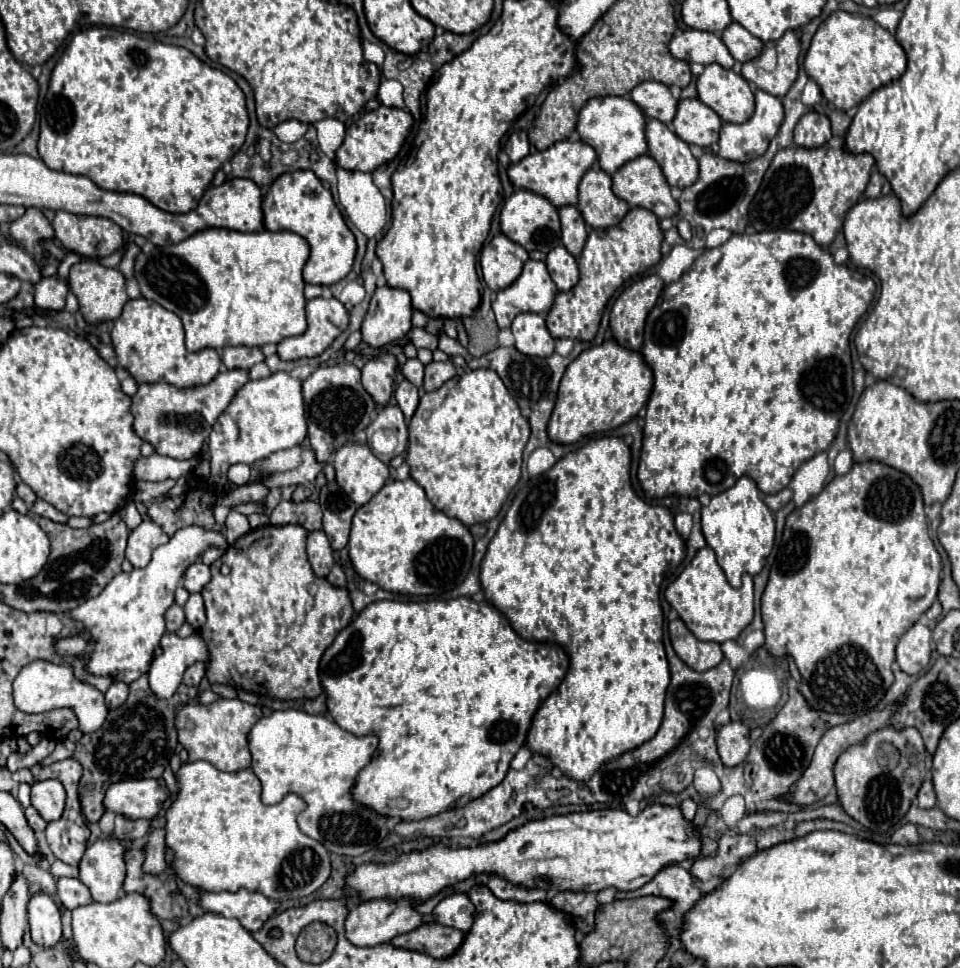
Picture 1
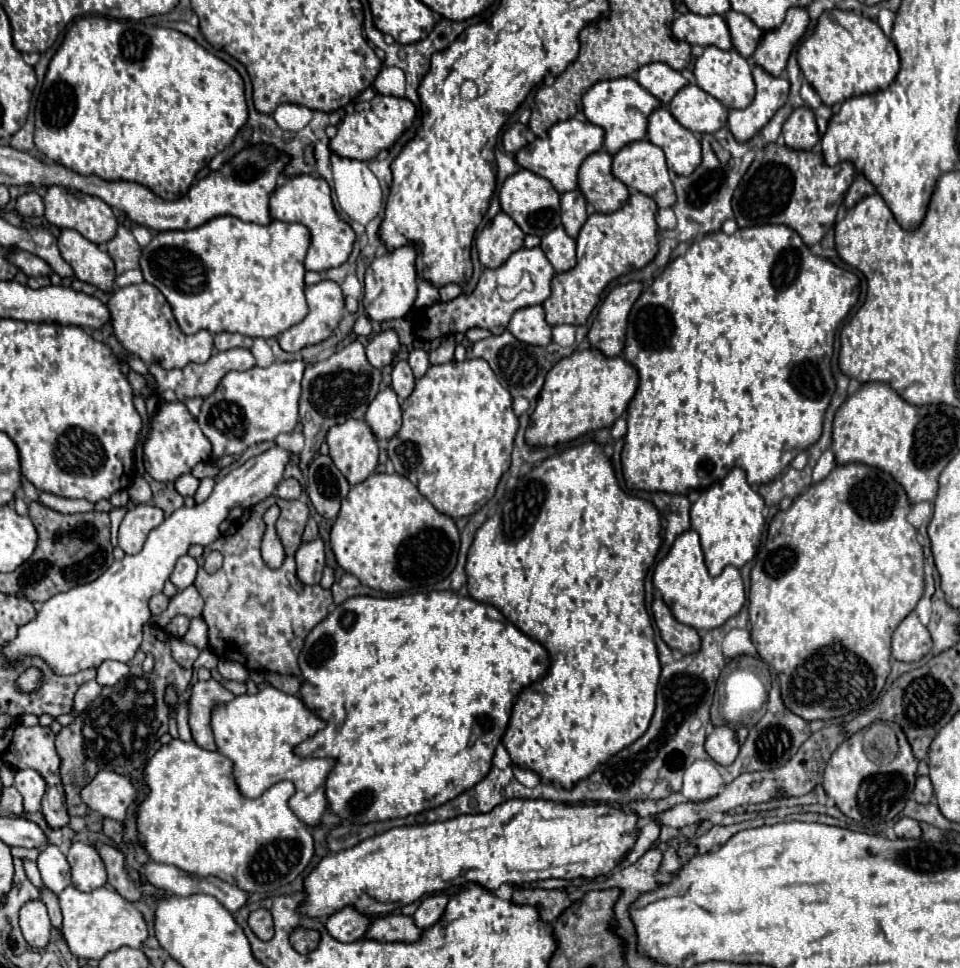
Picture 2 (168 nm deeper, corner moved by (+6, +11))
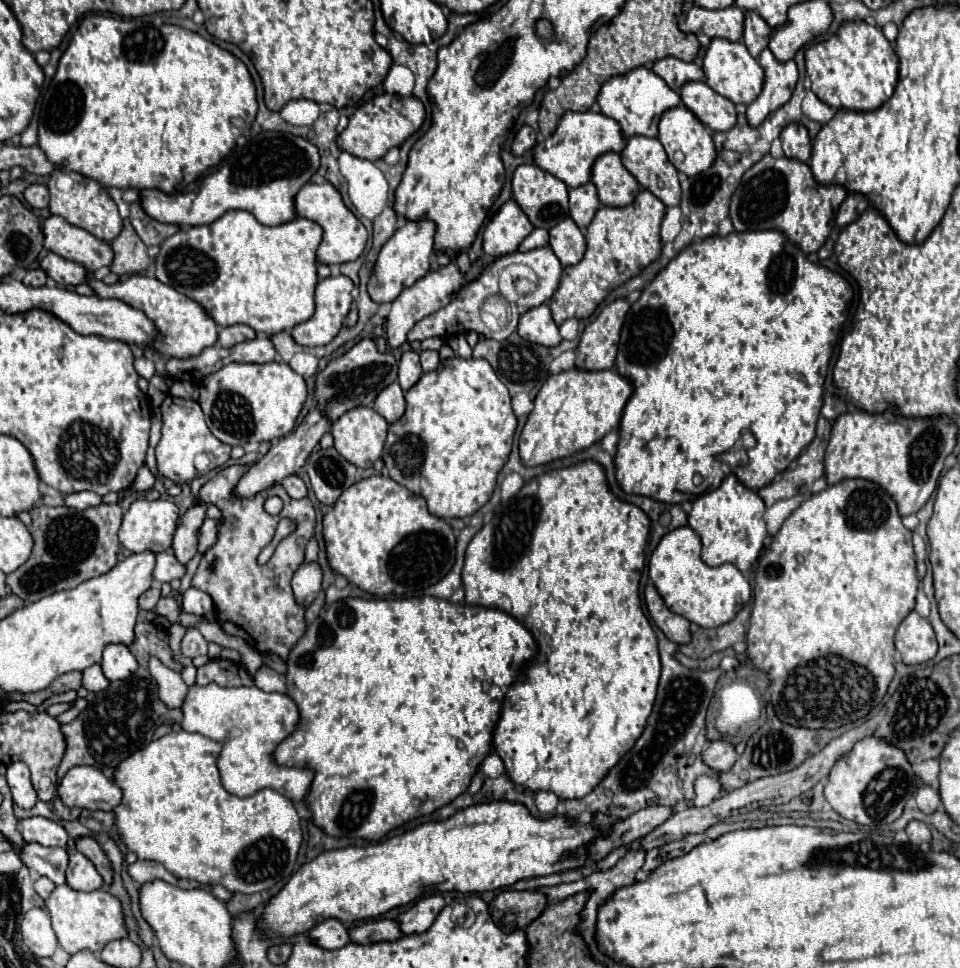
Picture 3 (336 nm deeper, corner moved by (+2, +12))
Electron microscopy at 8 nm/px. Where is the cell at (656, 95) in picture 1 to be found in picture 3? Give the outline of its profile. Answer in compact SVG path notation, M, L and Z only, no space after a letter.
M673 56L657 60L651 70L653 70L659 78L663 78L665 84L667 84L671 90L675 90L675 92L679 92L679 88L681 88L683 84L687 84L687 82L703 80L703 78L705 78L705 76L703 76L703 70L701 70L697 64L693 64L693 62L683 62L683 60L673 58Z

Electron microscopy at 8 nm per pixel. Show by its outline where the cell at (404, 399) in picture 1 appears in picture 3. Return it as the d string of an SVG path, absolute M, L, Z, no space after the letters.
M409 350L403 352L399 360L399 386L407 392L419 378L421 378L421 364L419 364L419 354Z

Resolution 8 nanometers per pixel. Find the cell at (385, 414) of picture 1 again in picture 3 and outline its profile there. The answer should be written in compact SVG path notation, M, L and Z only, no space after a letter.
M395 382L395 384L387 386L387 388L377 396L373 408L375 408L389 424L397 422L397 420L403 416L403 412L405 412L405 398L403 398L403 390L399 388L399 384Z

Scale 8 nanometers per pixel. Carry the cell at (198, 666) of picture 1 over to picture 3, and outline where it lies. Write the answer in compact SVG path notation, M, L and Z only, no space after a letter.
M195 628L187 630L187 634L181 640L181 654L187 658L207 656L207 640L201 636L199 630L195 630Z

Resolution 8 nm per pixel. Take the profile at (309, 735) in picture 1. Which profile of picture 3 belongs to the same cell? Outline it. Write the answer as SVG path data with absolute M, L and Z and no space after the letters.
M217 684L191 686L183 704L181 728L187 732L203 734L221 744L219 754L219 774L227 792L235 796L253 796L263 788L273 788L285 798L299 802L303 806L311 788L313 770L309 768L289 768L275 762L275 748L297 730L301 714L297 704L287 694L263 692L257 686L241 688L221 688Z

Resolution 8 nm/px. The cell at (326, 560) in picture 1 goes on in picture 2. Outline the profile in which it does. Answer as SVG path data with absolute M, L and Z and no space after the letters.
M317 537L311 543L301 543L295 559L297 559L297 579L303 585L317 585L321 581L321 573L325 567L323 541Z

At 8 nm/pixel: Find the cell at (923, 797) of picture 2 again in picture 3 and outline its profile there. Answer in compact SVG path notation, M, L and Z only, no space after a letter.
M921 786L921 788L917 790L917 794L915 794L915 800L917 800L917 808L919 808L921 812L925 812L925 814L935 812L935 810L939 808L939 804L941 804L939 792L937 792L937 788L933 788L933 786Z

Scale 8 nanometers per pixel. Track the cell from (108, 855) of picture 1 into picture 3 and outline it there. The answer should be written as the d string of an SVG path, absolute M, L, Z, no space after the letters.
M69 850L69 868L67 868L67 884L73 890L93 892L103 886L103 878L99 876L97 868L77 850Z

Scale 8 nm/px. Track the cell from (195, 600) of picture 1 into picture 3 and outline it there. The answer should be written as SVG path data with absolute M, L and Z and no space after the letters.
M191 586L183 594L183 610L189 612L189 614L195 614L195 616L203 616L203 612L211 612L213 610L213 600L205 592L201 592L201 590Z

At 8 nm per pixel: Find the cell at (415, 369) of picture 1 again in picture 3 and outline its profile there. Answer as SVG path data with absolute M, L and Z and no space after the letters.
M423 350L419 356L421 356L423 372L431 372L431 370L435 370L439 366L439 356L437 356L435 350Z

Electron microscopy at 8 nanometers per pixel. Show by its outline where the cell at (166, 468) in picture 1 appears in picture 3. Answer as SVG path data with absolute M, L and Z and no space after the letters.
M167 396L161 404L161 418L163 418L163 430L161 440L157 444L155 456L157 456L157 474L175 482L175 484L189 484L191 480L199 478L203 472L197 470L195 458L199 454L205 454L209 458L211 470L217 466L223 466L231 458L231 446L219 442L211 430L205 424L205 414L197 402Z

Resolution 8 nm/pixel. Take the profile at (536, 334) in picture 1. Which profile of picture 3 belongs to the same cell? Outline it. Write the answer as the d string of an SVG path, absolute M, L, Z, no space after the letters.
M541 304L537 308L531 308L529 312L525 312L519 318L519 328L517 328L519 336L533 342L533 344L541 344L547 348L557 346L563 338L559 334L557 324L551 318L551 310L547 304Z

